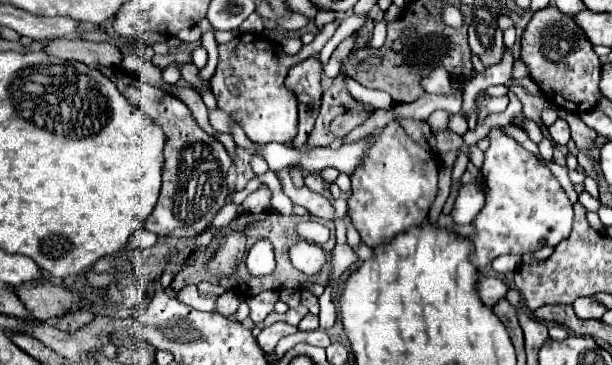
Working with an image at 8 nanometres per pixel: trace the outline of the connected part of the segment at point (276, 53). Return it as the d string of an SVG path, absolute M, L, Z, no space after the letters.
M329 23L317 33L315 41L303 45L297 55L287 55L281 45L269 41L261 35L241 33L233 41L219 45L219 63L215 75L211 79L211 91L217 99L217 107L229 113L245 131L245 135L253 143L287 143L297 135L297 99L295 95L285 89L283 81L289 69L321 51L321 47L331 39L339 25Z

